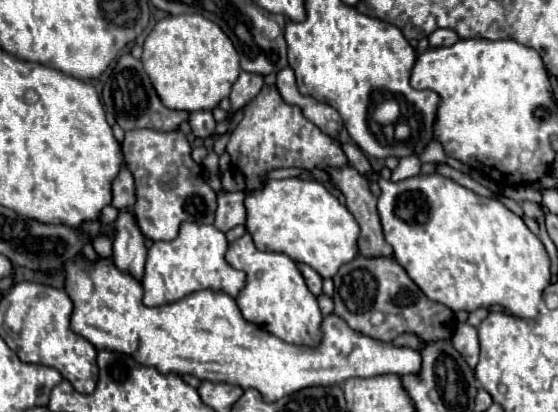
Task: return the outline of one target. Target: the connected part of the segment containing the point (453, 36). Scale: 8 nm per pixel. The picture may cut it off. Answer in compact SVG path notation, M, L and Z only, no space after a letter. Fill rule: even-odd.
M439 28L429 36L431 46L453 46L455 42L459 42L459 36L455 30L449 28Z

